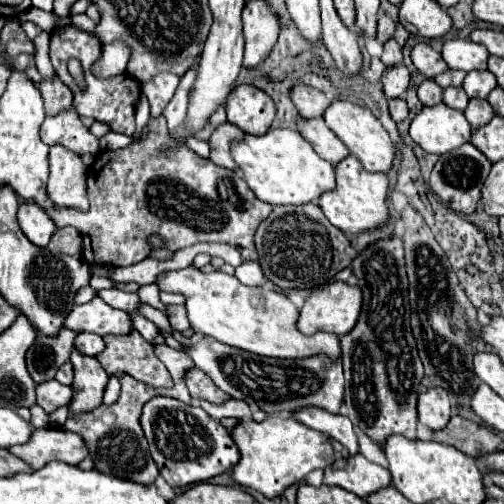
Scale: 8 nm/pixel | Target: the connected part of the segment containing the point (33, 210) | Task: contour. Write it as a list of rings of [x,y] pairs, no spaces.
[[[24,202],[18,208],[18,222],[28,240],[36,246],[46,246],[56,230],[54,222],[34,202]]]

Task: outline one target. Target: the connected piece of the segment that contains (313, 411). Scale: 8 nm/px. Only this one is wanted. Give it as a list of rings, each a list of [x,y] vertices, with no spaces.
[[[314,406],[294,410],[294,412],[290,412],[290,416],[294,420],[306,424],[312,430],[318,430],[322,434],[336,438],[340,444],[344,444],[350,450],[350,454],[358,452],[358,436],[356,436],[356,430],[354,430],[354,424],[350,422],[350,418],[346,418],[342,414],[332,414],[322,408],[314,408]]]

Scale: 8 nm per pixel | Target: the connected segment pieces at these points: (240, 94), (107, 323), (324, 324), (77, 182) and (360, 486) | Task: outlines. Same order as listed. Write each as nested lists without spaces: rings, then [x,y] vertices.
[[[240,84],[226,98],[226,114],[242,132],[264,134],[274,120],[274,102],[256,86]]]
[[[94,296],[94,300],[74,306],[66,316],[64,328],[74,332],[94,332],[98,336],[104,334],[128,334],[132,326],[130,316],[124,310],[116,310],[108,306],[102,298]]]
[[[332,282],[324,288],[316,288],[304,302],[300,316],[298,316],[298,330],[304,334],[316,334],[316,332],[330,332],[336,336],[348,334],[360,314],[360,306],[362,306],[362,292],[358,286],[348,286],[344,282]]]
[[[54,144],[54,148],[50,148],[48,196],[56,206],[74,206],[80,210],[88,208],[86,172],[88,168],[82,164],[80,156],[66,152],[62,144]]]
[[[358,454],[334,460],[334,464],[324,470],[324,484],[340,486],[364,498],[380,488],[390,486],[390,472]]]

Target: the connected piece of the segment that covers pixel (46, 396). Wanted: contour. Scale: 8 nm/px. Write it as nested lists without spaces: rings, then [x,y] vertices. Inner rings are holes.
[[[48,380],[36,386],[36,398],[46,412],[52,412],[54,408],[68,406],[68,402],[72,400],[72,388],[58,384],[56,380]]]

